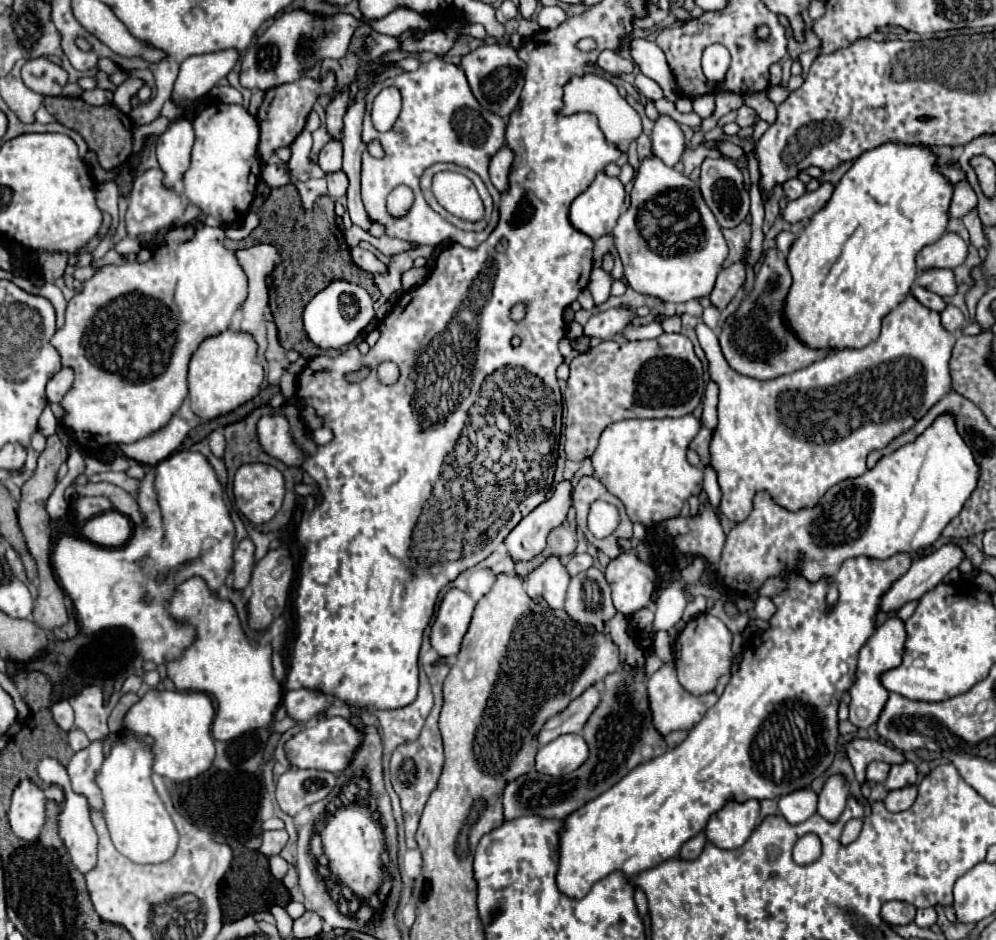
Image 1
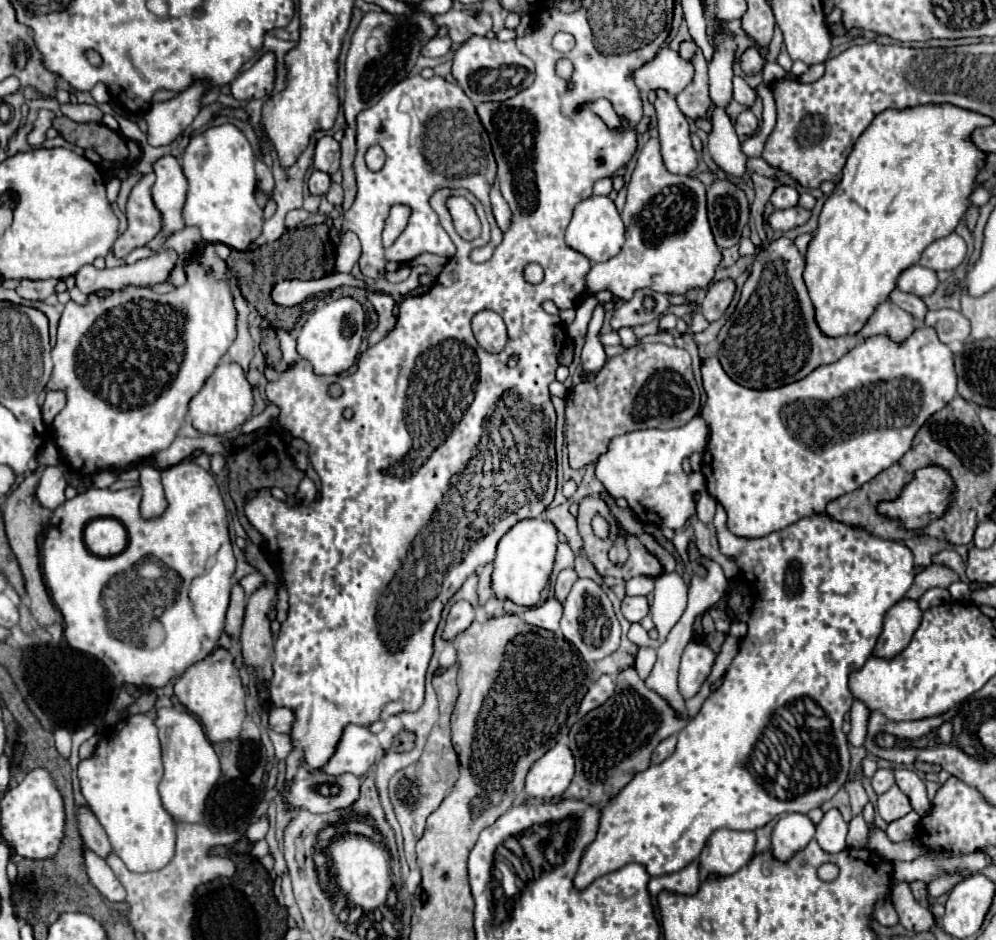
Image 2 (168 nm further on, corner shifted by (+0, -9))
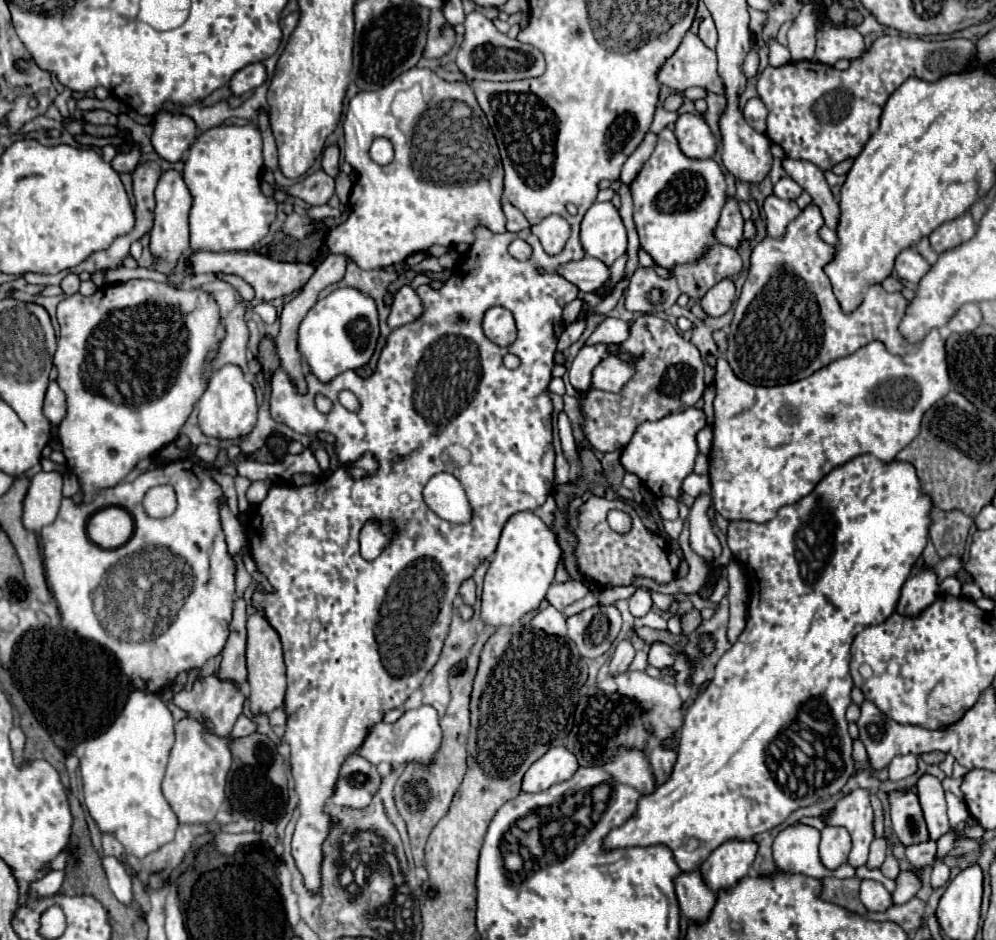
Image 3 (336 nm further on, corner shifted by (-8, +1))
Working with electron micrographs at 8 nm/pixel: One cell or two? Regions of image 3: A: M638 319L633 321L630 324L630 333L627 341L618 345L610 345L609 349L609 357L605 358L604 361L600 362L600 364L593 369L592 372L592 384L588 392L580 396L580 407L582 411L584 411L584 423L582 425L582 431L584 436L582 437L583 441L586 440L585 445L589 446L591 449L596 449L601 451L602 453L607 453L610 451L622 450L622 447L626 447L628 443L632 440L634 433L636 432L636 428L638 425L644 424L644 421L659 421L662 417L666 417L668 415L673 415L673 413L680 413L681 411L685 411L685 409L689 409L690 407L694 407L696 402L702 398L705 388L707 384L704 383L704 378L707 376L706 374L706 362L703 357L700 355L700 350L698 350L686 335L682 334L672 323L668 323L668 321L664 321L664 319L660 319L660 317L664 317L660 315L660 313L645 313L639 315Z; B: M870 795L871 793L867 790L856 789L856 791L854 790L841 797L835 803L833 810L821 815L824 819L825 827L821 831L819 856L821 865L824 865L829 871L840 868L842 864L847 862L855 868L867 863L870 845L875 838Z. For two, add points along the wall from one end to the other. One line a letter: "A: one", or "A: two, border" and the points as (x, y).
A: two, border (619, 346), (620, 353), (627, 353), (632, 358), (632, 374), (617, 392), (591, 387)
B: two, border (825, 824), (840, 825), (846, 829), (850, 837), (850, 853), (847, 861)

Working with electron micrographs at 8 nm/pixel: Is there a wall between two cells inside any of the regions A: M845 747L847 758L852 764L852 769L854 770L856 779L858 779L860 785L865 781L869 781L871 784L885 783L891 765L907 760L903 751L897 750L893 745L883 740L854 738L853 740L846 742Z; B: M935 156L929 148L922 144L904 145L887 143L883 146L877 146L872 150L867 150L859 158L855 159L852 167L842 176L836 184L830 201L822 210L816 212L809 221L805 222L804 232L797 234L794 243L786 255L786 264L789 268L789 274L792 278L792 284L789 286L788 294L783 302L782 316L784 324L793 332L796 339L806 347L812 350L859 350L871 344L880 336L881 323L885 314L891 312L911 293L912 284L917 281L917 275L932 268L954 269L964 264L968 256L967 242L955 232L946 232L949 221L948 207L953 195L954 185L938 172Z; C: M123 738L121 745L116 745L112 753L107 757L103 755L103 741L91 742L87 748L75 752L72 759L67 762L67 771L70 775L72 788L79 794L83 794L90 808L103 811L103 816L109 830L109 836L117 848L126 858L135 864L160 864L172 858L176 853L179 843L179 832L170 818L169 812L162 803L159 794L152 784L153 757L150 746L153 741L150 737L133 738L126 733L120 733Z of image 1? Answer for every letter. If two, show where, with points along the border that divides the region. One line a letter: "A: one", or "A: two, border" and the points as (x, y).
A: two, border (890, 765), (885, 761), (872, 761), (865, 769), (867, 780)
B: two, border (945, 232), (935, 241), (926, 245), (915, 256), (914, 263), (918, 273)
C: two, border (105, 757), (99, 772), (95, 776), (95, 781), (101, 793), (103, 810)

